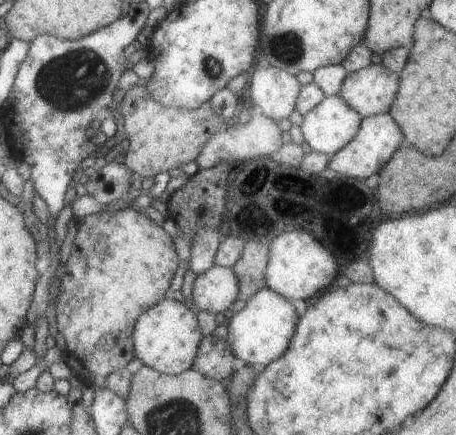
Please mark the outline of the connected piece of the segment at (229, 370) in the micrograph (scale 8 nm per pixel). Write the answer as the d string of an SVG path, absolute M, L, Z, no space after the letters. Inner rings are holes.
M213 334L202 337L192 369L220 382L229 381L234 374L235 353L229 341Z

